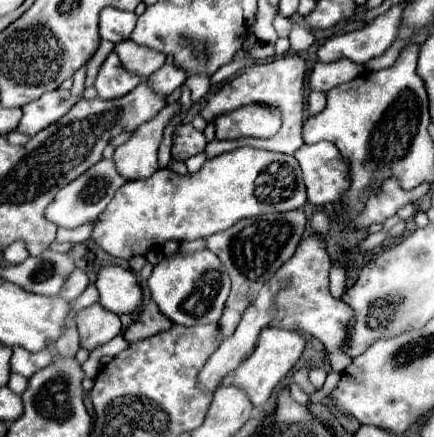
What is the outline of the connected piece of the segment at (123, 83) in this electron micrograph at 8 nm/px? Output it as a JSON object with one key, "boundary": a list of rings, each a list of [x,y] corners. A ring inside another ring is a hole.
{"boundary":[[[112,52],[106,58],[106,62],[102,64],[94,86],[98,90],[100,100],[112,100],[116,96],[124,96],[124,94],[132,92],[140,82],[142,82],[142,78],[134,76],[134,74],[128,74],[120,64],[118,54]]]}

